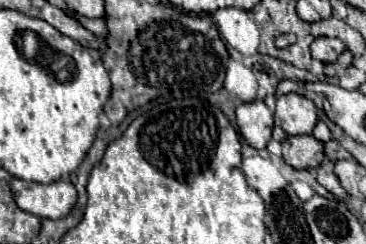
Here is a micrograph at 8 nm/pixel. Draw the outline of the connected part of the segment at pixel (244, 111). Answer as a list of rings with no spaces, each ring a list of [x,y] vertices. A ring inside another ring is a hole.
[[[256,100],[256,102],[240,104],[236,108],[236,122],[238,122],[240,134],[252,148],[262,150],[272,140],[274,116],[264,102]]]

